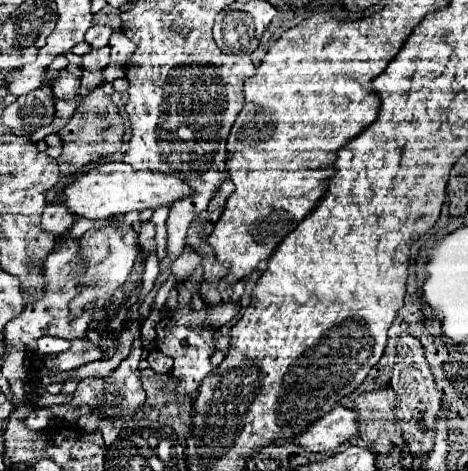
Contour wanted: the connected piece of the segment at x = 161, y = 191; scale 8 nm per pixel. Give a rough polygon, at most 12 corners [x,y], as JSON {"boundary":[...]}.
{"boundary":[[106,162],[60,202],[82,218],[142,212],[188,196],[174,174]]}

